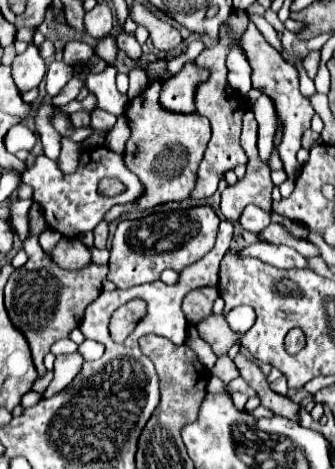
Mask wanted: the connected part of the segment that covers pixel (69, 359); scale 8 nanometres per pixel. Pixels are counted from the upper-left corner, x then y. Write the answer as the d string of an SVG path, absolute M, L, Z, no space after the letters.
M70 353L70 355L58 355L54 361L54 379L50 381L50 385L46 387L46 391L42 393L42 397L52 397L56 393L60 393L62 389L66 389L72 379L80 373L84 359L80 353Z

